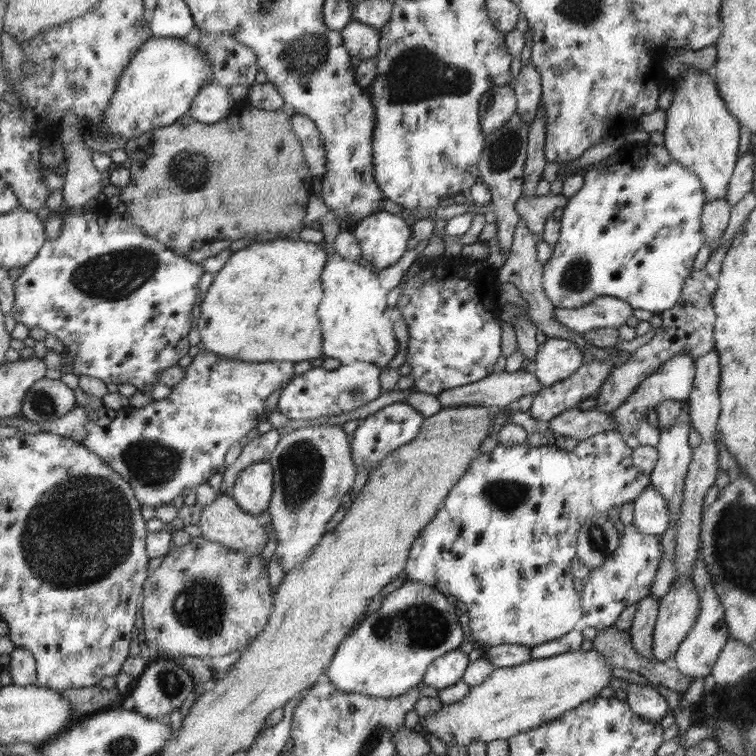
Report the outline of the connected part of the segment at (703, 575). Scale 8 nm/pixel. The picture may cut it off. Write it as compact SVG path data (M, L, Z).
M700 540L699 560L695 563L695 568L691 576L695 588L698 589L698 594L702 602L702 608L699 612L699 617L695 621L691 633L686 639L680 643L679 650L675 652L671 663L682 672L682 674L692 676L696 679L706 679L709 681L709 674L712 671L714 662L722 652L726 641L729 638L729 629L725 622L725 610L714 591L710 574L706 569L704 560L701 557L702 540Z

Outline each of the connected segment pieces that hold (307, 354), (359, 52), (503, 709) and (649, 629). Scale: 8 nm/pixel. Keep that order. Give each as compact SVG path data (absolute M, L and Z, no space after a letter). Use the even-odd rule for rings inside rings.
M297 237L256 242L232 253L214 274L198 309L200 345L231 360L296 363L322 358L316 308L324 295L320 286L324 265L324 248Z
M353 19L342 30L344 45L356 62L374 59L379 54L382 34L372 25Z
M576 650L576 652L564 652L550 658L532 658L527 663L519 664L512 668L498 668L490 673L488 679L479 686L472 687L471 692L464 700L453 704L444 704L438 712L423 717L420 720L418 729L424 734L434 734L440 742L446 746L464 746L474 742L485 742L489 744L494 740L505 740L511 736L531 731L547 722L559 719L568 711L574 710L580 704L588 700L596 699L598 692L610 682L610 661L598 650Z
M652 595L640 600L638 607L636 607L631 628L628 631L634 649L650 661L656 660L654 652L652 652L652 641L655 623L659 614L658 608L659 600Z

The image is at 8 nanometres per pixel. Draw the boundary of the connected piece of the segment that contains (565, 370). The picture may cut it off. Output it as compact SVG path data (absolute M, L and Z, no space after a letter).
M547 337L543 344L540 344L531 371L538 377L542 386L547 387L554 383L572 376L586 362L582 350L573 340L564 338Z

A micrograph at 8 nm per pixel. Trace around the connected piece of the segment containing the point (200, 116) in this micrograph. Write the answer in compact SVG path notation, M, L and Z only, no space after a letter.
M209 82L195 96L188 114L203 124L220 123L231 115L236 103L228 86Z

